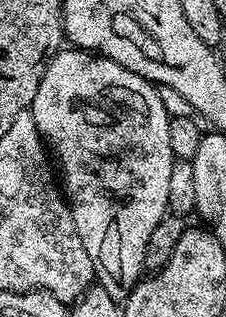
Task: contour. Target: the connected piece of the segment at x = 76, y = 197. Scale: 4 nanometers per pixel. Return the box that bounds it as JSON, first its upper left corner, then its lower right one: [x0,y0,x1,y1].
[30,47,175,301]

